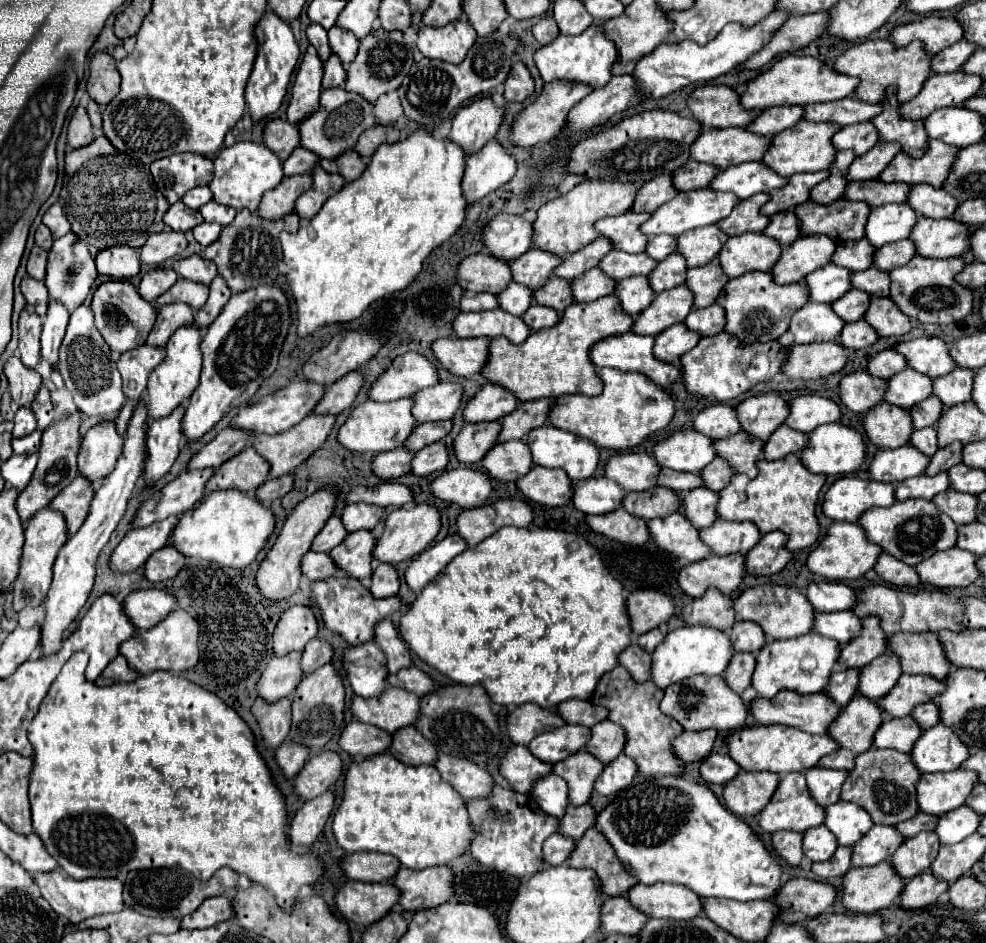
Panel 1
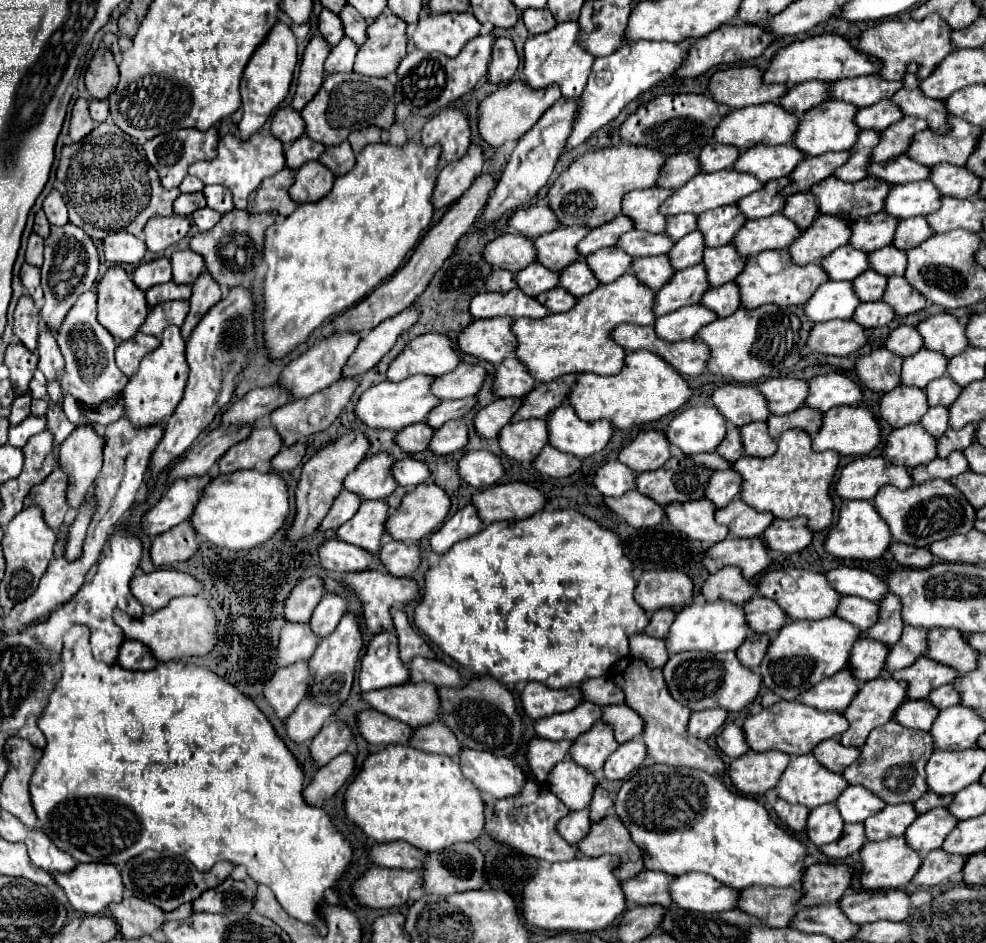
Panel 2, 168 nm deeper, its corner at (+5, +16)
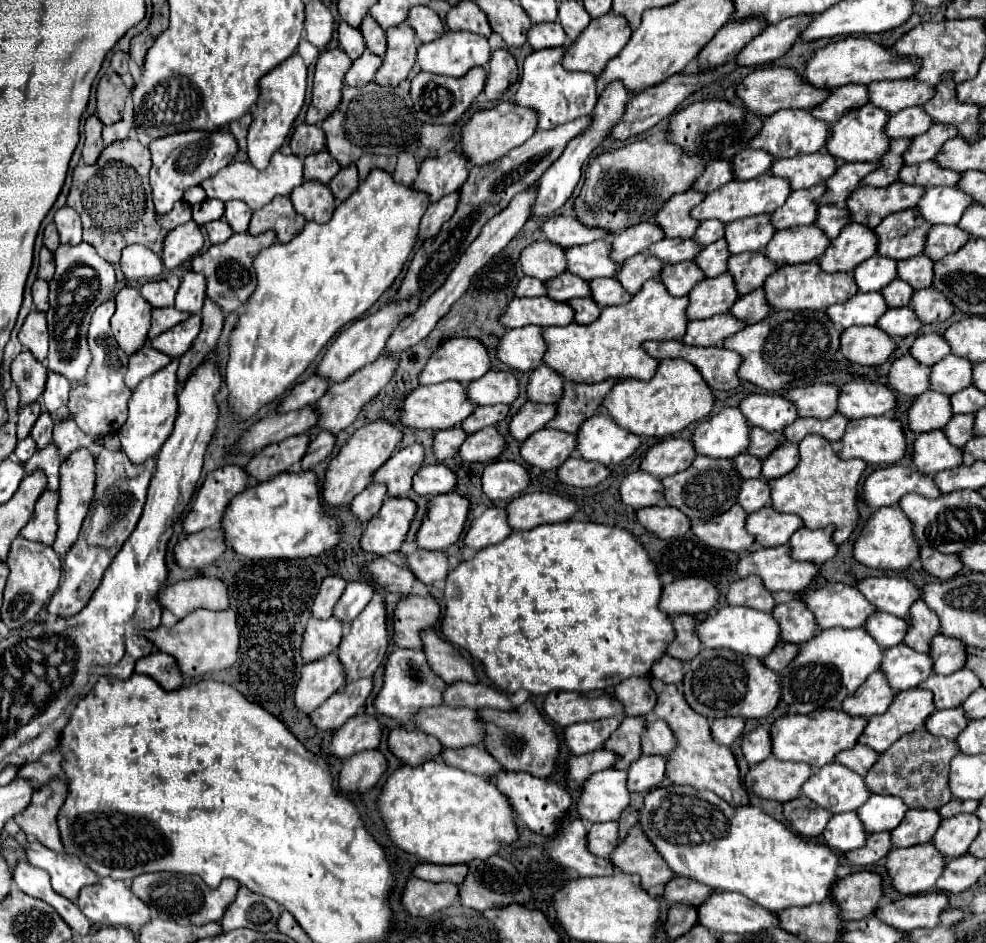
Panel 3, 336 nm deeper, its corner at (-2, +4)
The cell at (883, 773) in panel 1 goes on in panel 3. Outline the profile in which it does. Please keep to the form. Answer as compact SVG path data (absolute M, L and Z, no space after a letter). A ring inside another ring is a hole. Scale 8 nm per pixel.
M923 726L907 736L901 736L887 752L883 752L865 776L865 782L873 794L901 796L909 808L939 810L953 798L949 790L949 764L959 752L961 750L955 740L933 736Z

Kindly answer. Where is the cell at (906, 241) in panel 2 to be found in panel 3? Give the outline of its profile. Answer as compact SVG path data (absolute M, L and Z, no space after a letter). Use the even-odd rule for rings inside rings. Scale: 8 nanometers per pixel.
M933 226L927 244L925 244L925 254L931 256L933 260L941 260L947 254L957 252L965 242L969 240L969 232L961 230L959 226Z

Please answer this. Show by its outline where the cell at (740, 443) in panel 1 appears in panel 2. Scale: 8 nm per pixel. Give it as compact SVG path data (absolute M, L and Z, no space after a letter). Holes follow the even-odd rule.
M752 422L740 428L742 434L742 444L744 444L744 452L748 456L772 456L776 452L776 444L774 440L768 436L766 430L766 422Z

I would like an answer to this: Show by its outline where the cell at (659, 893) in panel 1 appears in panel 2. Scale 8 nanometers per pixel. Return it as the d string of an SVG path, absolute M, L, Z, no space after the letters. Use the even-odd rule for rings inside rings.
M686 872L682 876L676 876L668 884L668 892L674 904L692 912L720 912L736 908L738 900L736 890L700 872Z

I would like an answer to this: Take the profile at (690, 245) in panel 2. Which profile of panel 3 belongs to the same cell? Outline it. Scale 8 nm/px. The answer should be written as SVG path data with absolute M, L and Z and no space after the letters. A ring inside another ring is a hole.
M717 240L715 244L709 244L707 248L703 248L703 254L699 254L695 262L699 264L699 268L703 268L705 276L713 278L727 272L729 256L731 252L727 250L727 240Z

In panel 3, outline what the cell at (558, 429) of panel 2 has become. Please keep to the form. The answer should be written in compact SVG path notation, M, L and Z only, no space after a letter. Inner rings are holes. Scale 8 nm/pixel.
M595 414L583 424L577 434L577 452L583 460L601 462L607 466L627 460L639 446L641 438L617 426L607 414Z

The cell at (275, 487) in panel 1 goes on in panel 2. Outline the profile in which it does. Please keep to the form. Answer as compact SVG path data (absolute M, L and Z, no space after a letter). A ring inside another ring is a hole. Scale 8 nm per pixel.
M300 442L300 444L294 444L292 448L282 448L282 450L270 460L270 466L272 466L272 470L278 472L278 474L282 474L282 472L292 472L292 470L300 464L304 452L306 452L306 444L302 444L302 442Z

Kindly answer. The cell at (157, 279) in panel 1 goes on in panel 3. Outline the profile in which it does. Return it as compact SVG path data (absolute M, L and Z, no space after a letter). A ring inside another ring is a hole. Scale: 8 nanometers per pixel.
M173 274L163 280L147 282L141 288L141 294L153 308L167 308L167 306L173 306L177 290L179 290L179 278Z

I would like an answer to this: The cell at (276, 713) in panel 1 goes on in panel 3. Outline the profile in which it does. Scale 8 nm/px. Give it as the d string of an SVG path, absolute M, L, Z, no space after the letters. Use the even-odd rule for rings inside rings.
M331 652L319 660L307 662L301 672L301 680L295 690L295 706L311 714L315 708L319 708L331 694L335 694L339 688L345 686L345 674L343 664L339 662L337 652Z

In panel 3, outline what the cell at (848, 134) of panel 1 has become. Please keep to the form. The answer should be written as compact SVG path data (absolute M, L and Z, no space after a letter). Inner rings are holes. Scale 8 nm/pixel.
M911 106L891 116L887 124L887 134L891 138L915 138L925 134L933 124L935 122L931 120L931 116L927 116L921 106Z

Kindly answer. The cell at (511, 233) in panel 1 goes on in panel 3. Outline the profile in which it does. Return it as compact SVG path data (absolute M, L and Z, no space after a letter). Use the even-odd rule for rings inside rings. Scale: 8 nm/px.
M553 216L543 224L543 234L549 242L555 242L563 248L571 248L577 244L605 240L611 232L605 228L589 228L589 226L581 224L577 218Z

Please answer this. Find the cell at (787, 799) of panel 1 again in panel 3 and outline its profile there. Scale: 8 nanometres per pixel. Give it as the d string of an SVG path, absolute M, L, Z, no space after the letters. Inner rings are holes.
M831 762L819 768L801 790L817 806L831 810L833 814L857 810L871 796L863 776L839 762Z

